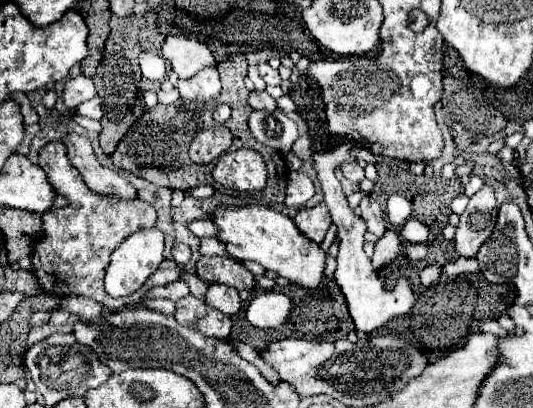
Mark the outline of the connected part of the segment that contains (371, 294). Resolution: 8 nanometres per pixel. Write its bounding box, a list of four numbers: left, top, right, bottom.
[312,141,414,335]

